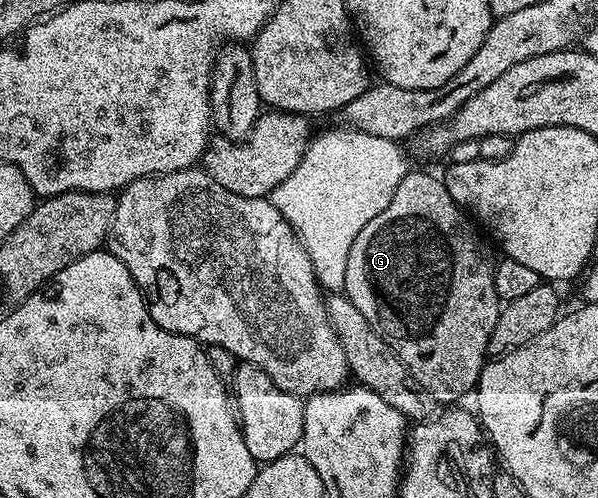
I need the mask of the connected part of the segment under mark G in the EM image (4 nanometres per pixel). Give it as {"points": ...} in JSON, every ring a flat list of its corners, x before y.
{"points":[[409,171,399,183,399,187,395,187,395,195,391,195,391,203,387,203,387,207,383,207,383,211,379,211,379,215,375,215,375,219,371,219,371,223,367,223,363,231,359,231,355,243,351,243,351,255,347,255,347,279,343,290,345,296,351,299,351,303,355,303,355,307,359,307,363,319,371,323,371,327,388,343,391,351,399,355,403,367,407,367,417,386,425,390,437,403,457,403,460,402,457,401,460,397,465,397,468,393,470,396,476,390,477,381,481,378,481,370,487,364,491,331,495,331,495,323,501,314,502,302,498,301,495,291,494,262,489,261,489,253,485,250,476,228,478,229,478,226,470,220,465,210,455,203,455,199,451,199,440,176,432,177,429,173]]}

